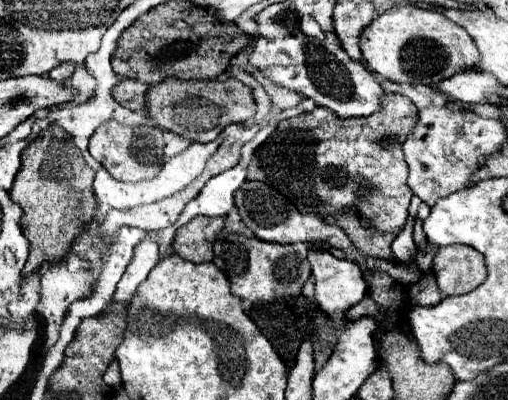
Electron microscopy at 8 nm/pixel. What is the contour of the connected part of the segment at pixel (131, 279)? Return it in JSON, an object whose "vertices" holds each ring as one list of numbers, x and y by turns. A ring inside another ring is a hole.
{"vertices":[[148,233,146,239,142,239,138,243,138,247,134,249,134,257,132,261,128,263,128,269,124,271,118,287,116,287,116,293,114,293,114,301,118,303,128,303,138,285,142,281,146,281,148,273,152,271,152,267,160,261,160,253,158,253,158,241]]}

